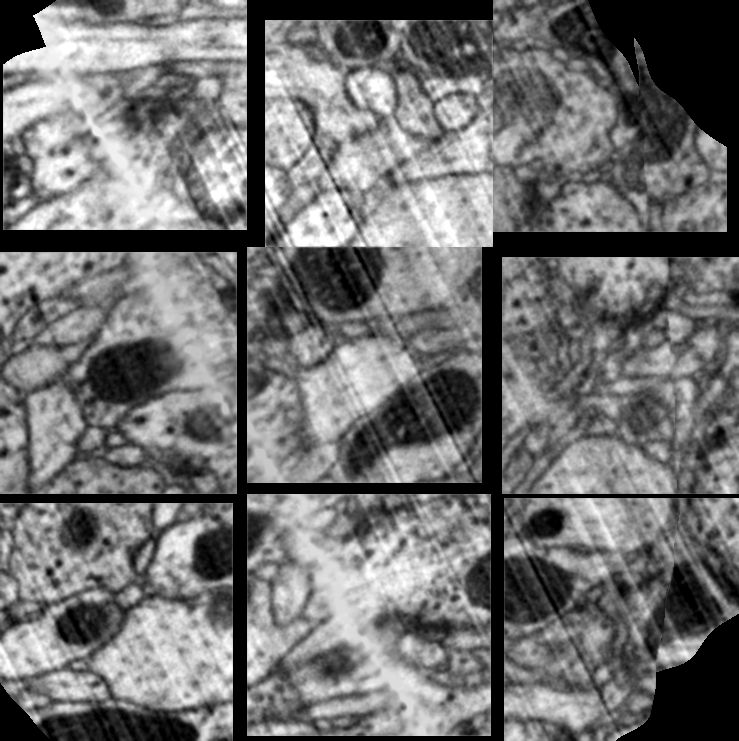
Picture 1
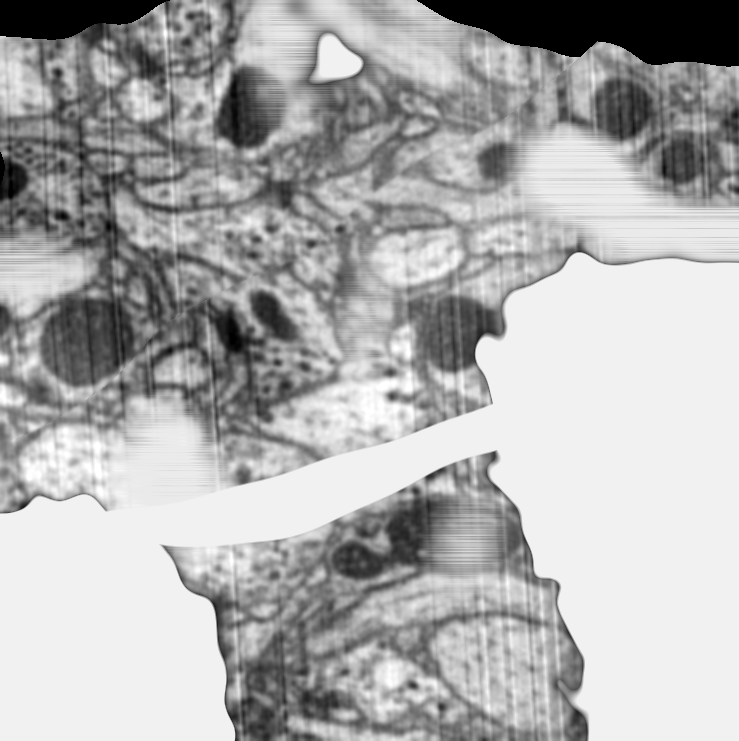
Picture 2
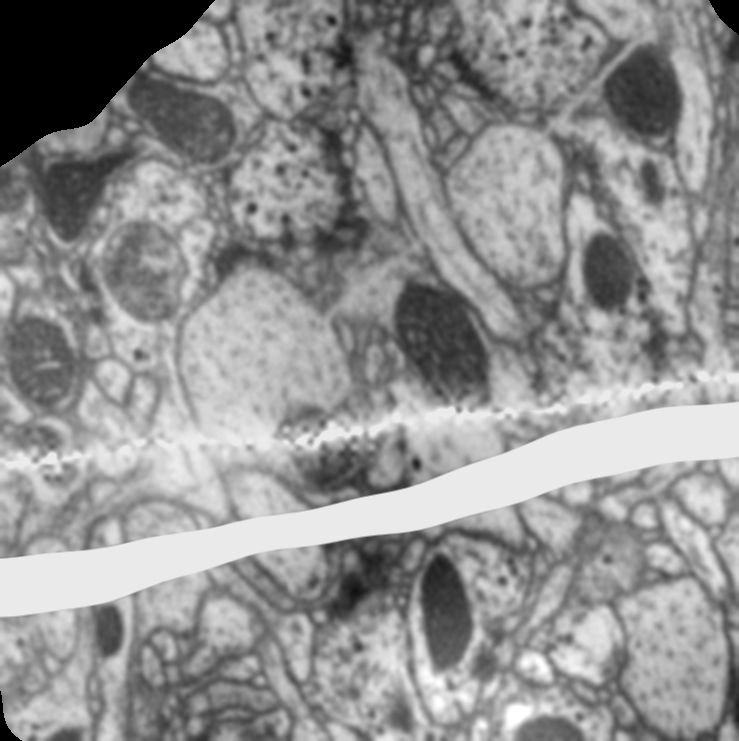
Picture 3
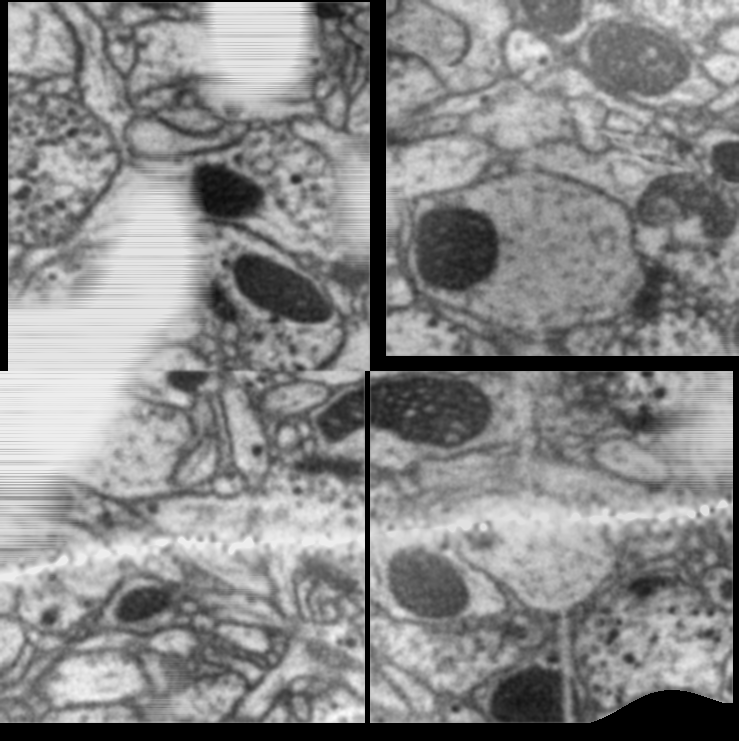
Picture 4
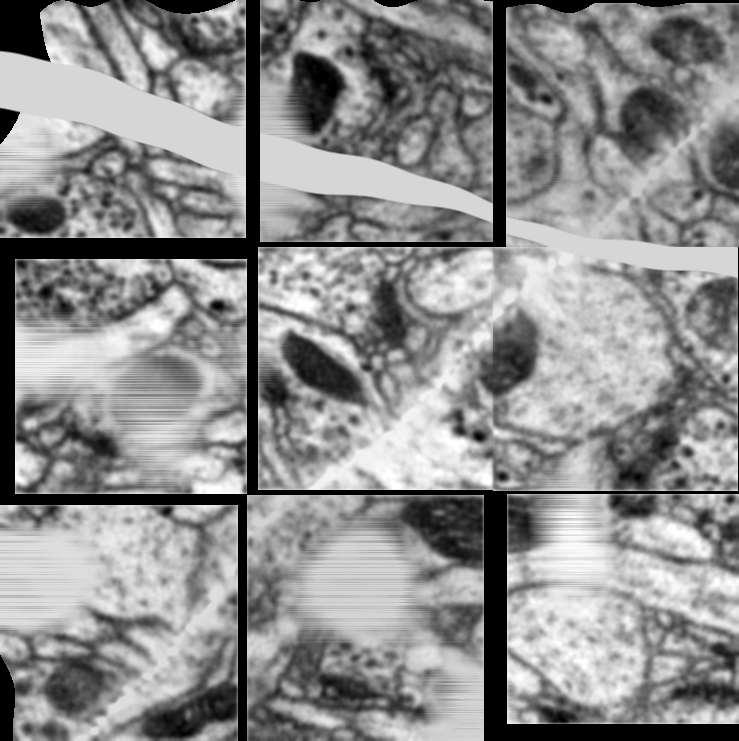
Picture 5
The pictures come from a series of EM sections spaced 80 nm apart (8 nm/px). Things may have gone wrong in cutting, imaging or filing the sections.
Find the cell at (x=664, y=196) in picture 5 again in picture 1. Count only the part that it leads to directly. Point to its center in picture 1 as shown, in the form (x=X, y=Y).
(x=456, y=110)

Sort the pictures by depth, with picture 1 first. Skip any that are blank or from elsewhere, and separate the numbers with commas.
1, 4, 3, 5, 2

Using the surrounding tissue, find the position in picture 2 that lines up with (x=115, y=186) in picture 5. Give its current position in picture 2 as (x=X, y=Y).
(x=75, y=155)

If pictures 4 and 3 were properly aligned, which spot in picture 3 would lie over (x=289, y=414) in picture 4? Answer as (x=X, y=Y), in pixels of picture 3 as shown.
(x=552, y=508)

